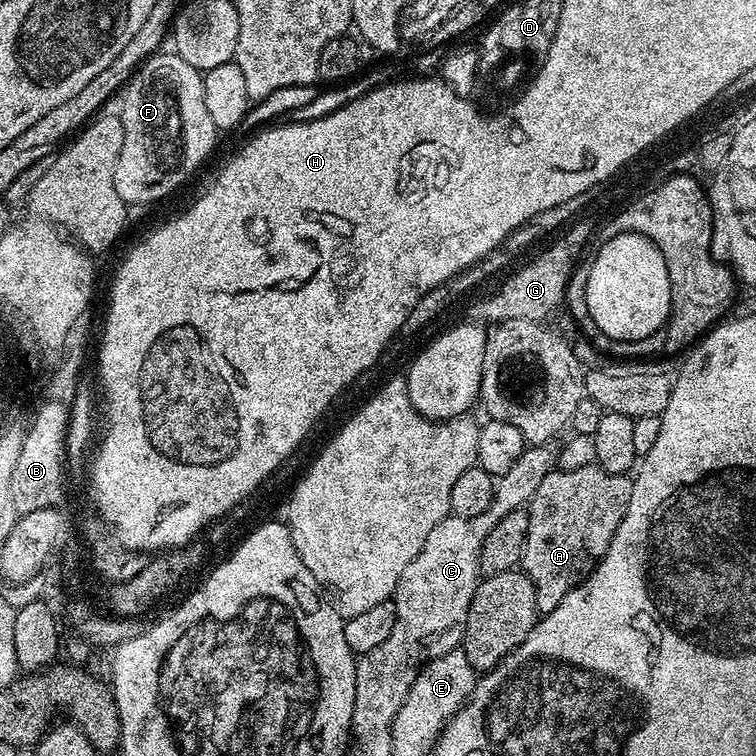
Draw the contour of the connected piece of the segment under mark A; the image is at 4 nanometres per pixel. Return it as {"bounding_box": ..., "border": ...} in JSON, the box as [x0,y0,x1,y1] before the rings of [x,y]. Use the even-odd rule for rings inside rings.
{"bounding_box":[519,463,633,614],"border":[[[595,463],[582,466],[582,470],[554,470],[542,478],[538,490],[534,490],[534,498],[529,500],[526,511],[530,518],[530,530],[526,534],[526,546],[522,550],[519,567],[534,582],[534,598],[536,611],[543,614],[554,610],[570,590],[574,590],[584,582],[596,569],[596,563],[604,557],[622,518],[626,514],[626,506],[630,506],[633,477],[628,474],[610,474]]]}

